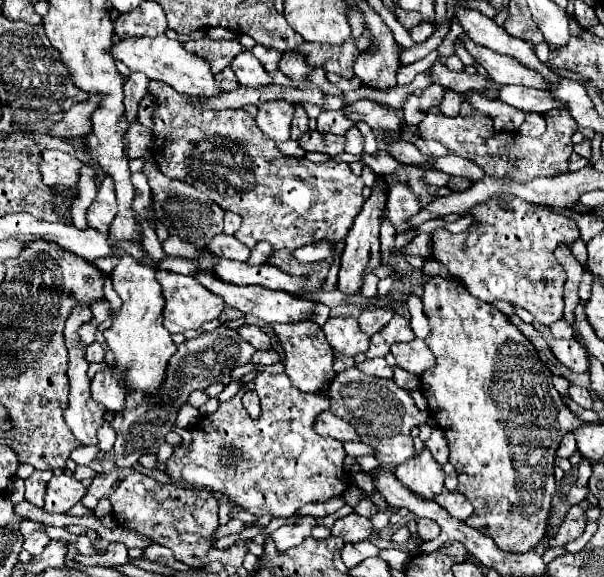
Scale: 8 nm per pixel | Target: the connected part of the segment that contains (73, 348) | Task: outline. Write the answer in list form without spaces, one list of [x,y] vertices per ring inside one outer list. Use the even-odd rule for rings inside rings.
[[[82,305],[82,307],[76,307],[72,311],[72,315],[68,317],[66,321],[66,327],[64,327],[64,337],[66,337],[66,347],[68,347],[68,355],[70,355],[70,367],[68,367],[68,379],[70,379],[70,401],[68,401],[68,409],[64,411],[64,419],[68,423],[68,427],[72,429],[74,437],[82,443],[82,445],[94,445],[98,439],[96,439],[96,431],[106,423],[104,421],[104,407],[100,407],[100,403],[96,403],[92,399],[92,393],[90,393],[90,377],[88,377],[88,361],[84,359],[84,347],[80,343],[80,337],[78,337],[78,327],[82,323],[88,323],[92,321],[92,311]]]

